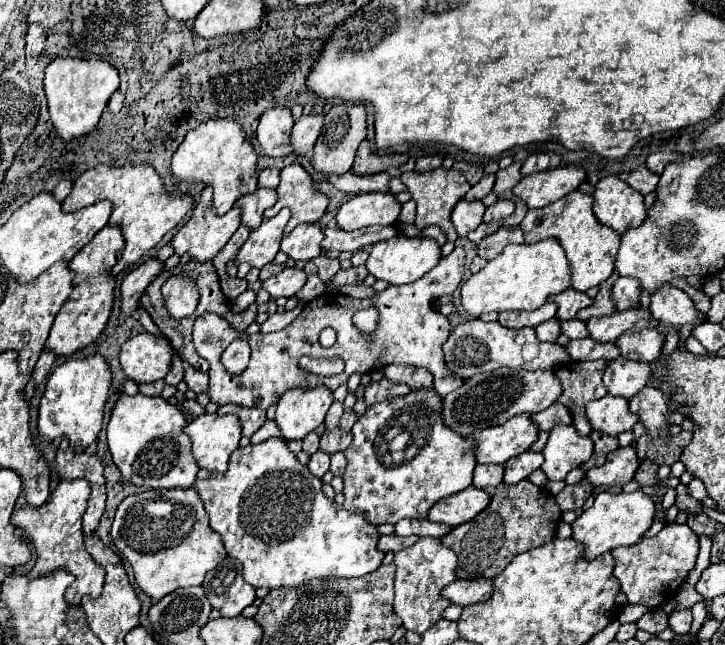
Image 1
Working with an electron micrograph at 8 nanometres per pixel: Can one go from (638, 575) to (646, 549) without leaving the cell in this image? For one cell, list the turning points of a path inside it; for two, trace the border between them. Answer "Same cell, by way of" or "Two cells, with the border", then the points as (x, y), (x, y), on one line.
Same cell, by way of (649, 564)

